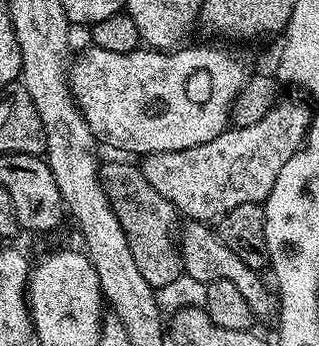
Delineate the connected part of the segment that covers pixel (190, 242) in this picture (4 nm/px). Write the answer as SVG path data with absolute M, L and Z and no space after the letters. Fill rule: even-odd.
M189 221L180 228L179 246L181 261L186 276L190 275L198 285L210 283L213 279L226 279L239 288L247 303L251 305L254 320L276 320L279 315L279 296L276 290L265 288L265 283L260 279L259 271L249 268L223 243L218 232L208 222ZM185 227L185 228L184 228ZM211 227L211 228L209 228Z

